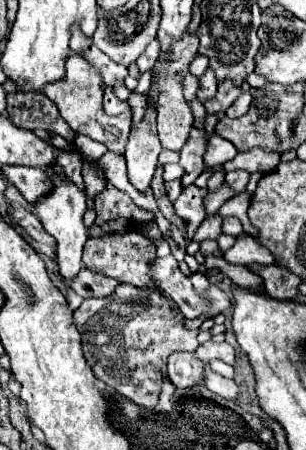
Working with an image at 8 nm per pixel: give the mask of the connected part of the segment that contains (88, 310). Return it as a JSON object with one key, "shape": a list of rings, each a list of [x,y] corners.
{"shape":[[[121,283],[119,297],[85,299],[73,317],[83,333],[83,353],[95,377],[147,409],[159,401],[161,383],[167,379],[167,357],[173,351],[195,351],[199,347],[197,331],[185,329],[177,307],[155,289],[135,289]]]}

